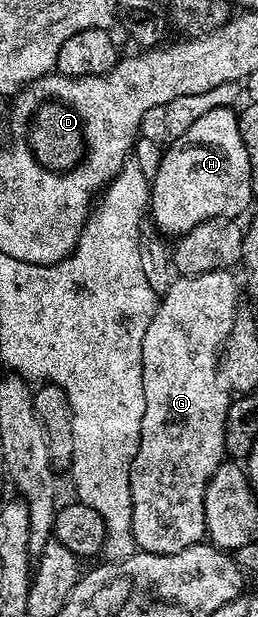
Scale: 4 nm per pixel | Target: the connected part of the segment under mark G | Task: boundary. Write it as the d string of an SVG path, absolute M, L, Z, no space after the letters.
M216 270L177 277L159 299L154 320L150 320L146 336L142 336L142 388L146 396L146 412L142 412L140 443L130 468L130 496L132 535L137 547L145 554L182 552L197 545L206 534L206 488L226 458L224 429L230 394L222 381L220 369L224 341L230 336L230 328L238 317L234 274L228 270Z

